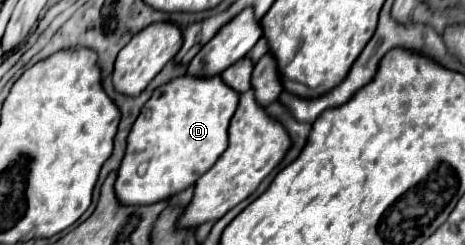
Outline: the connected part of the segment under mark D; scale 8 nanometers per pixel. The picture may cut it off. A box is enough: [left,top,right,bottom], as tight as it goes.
[114,77,238,205]

